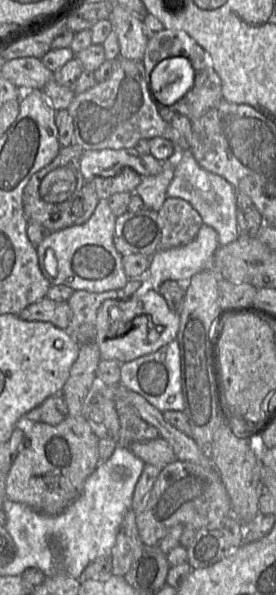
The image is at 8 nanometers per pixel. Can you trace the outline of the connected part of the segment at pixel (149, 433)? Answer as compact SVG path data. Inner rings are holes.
M115 398L115 407L120 422L118 447L128 447L134 442L160 438L158 430L145 422L126 399Z

